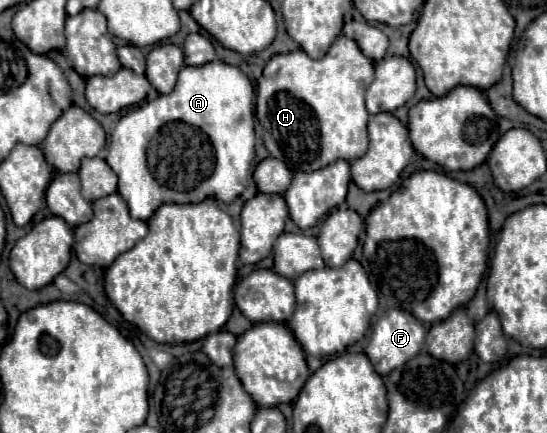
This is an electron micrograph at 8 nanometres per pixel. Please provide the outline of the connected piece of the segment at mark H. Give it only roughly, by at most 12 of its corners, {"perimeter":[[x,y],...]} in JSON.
{"perimeter":[[340,35],[274,55],[256,87],[264,145],[290,171],[368,147],[374,61]]}

